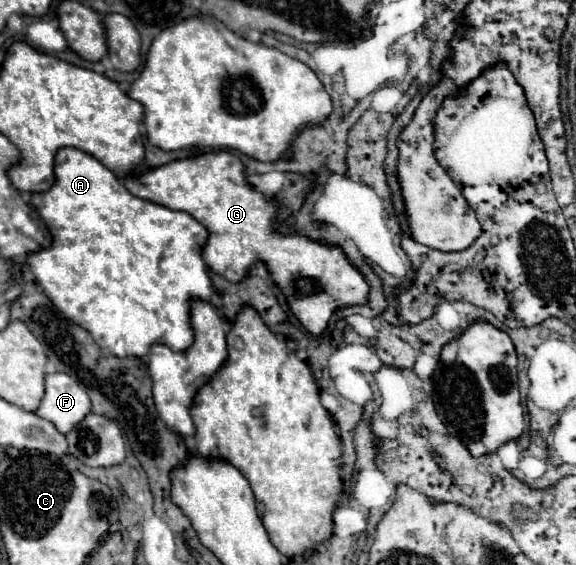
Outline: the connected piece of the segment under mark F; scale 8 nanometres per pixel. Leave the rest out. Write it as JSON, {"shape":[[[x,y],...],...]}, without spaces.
{"shape":[[[65,372],[45,376],[45,396],[35,410],[39,418],[49,420],[61,434],[67,434],[91,412],[85,386]]]}

